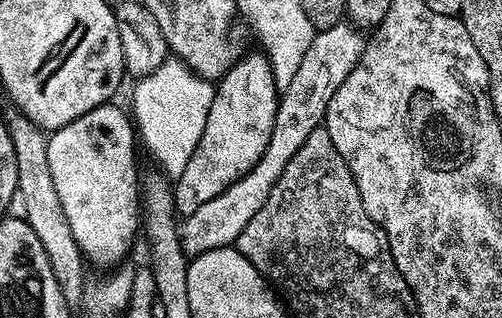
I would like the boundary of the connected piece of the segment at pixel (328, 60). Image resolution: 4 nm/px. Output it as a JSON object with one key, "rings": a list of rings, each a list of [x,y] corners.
{"rings":[[[347,21],[316,32],[298,73],[294,75],[290,85],[282,89],[276,105],[276,120],[270,133],[270,141],[254,169],[212,199],[197,202],[196,206],[187,212],[188,220],[179,224],[180,244],[184,246],[185,255],[195,257],[210,249],[231,247],[235,244],[242,229],[246,229],[250,217],[254,217],[254,213],[258,213],[258,209],[266,205],[266,197],[270,197],[278,177],[290,163],[290,157],[294,157],[302,141],[306,141],[306,137],[323,124],[328,102],[362,57],[366,39],[360,35],[363,35],[361,28],[354,27]]]}

